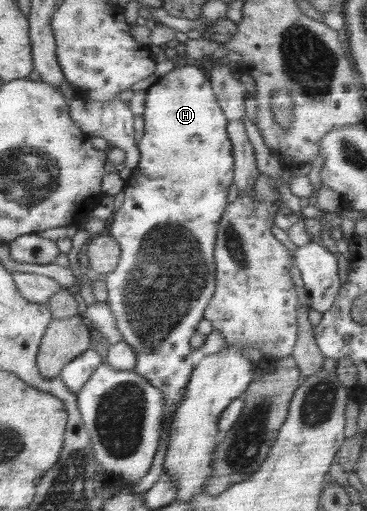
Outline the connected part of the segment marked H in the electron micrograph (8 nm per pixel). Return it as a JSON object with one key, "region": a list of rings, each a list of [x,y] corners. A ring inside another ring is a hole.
{"region":[[[184,66],[177,67],[170,71],[167,75],[159,78],[156,83],[151,86],[146,94],[146,109],[143,114],[145,118],[145,135],[139,142],[142,150],[141,163],[133,169],[132,175],[126,180],[125,203],[121,209],[115,212],[112,219],[110,234],[114,235],[123,246],[123,257],[118,268],[114,272],[107,274],[107,286],[109,289],[109,303],[112,305],[113,311],[117,316],[118,328],[125,336],[125,341],[137,350],[139,358],[135,370],[138,374],[142,374],[146,378],[150,378],[160,390],[166,395],[166,420],[170,420],[172,424],[174,417],[178,413],[178,409],[182,407],[184,399],[186,399],[187,388],[193,378],[195,369],[194,358],[192,352],[195,348],[192,346],[192,339],[198,333],[198,326],[204,320],[210,303],[217,294],[218,275],[217,271],[217,242],[220,233],[222,212],[226,206],[226,194],[228,194],[228,186],[232,184],[232,178],[236,177],[236,158],[232,156],[232,141],[228,133],[229,119],[226,118],[225,111],[222,110],[217,90],[214,88],[211,79],[208,79],[206,72],[202,72],[201,66]]]}

